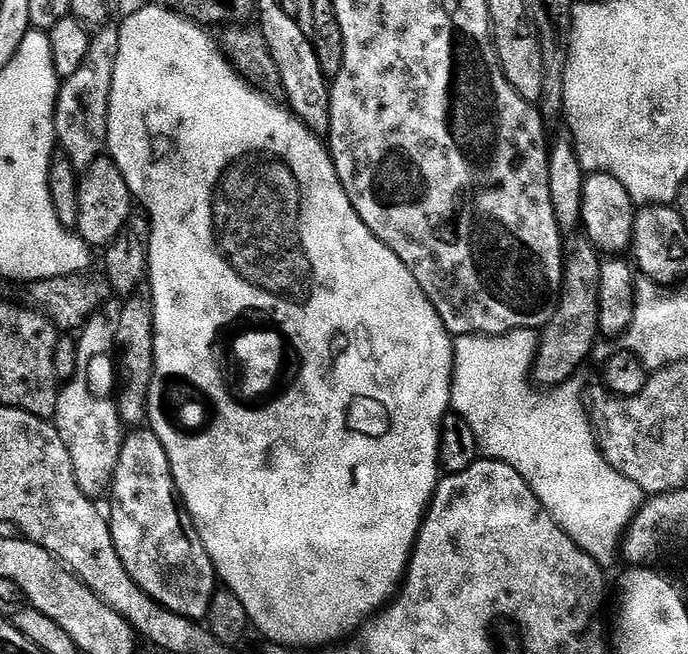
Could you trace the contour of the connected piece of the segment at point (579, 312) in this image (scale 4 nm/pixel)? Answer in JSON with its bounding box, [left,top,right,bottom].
[531,238,601,389]

